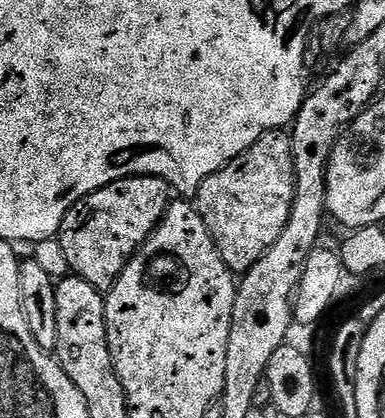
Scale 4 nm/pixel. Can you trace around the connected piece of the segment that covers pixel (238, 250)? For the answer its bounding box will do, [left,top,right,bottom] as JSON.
[196,130,295,274]

